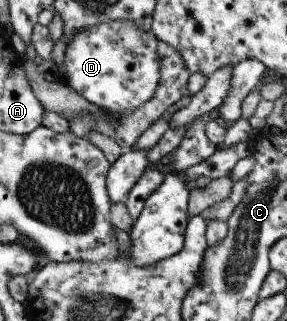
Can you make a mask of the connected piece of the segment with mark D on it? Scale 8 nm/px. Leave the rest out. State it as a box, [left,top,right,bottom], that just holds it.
[60,21,160,114]

